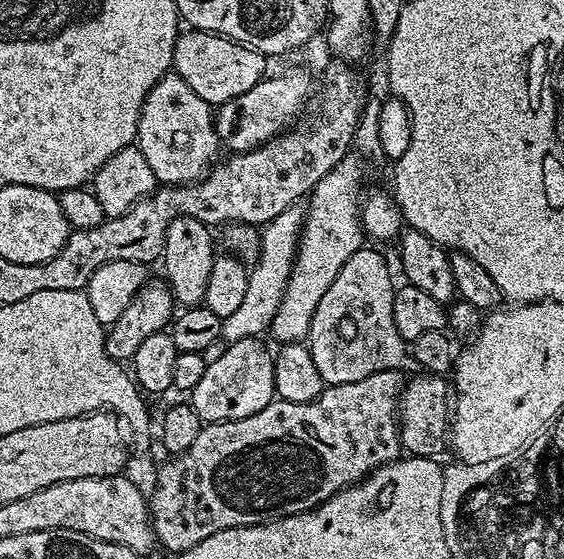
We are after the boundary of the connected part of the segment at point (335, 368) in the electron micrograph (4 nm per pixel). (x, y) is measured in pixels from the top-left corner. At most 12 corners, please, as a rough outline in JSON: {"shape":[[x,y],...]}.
{"shape":[[389,266],[339,268],[307,339],[326,386],[404,371]]}

